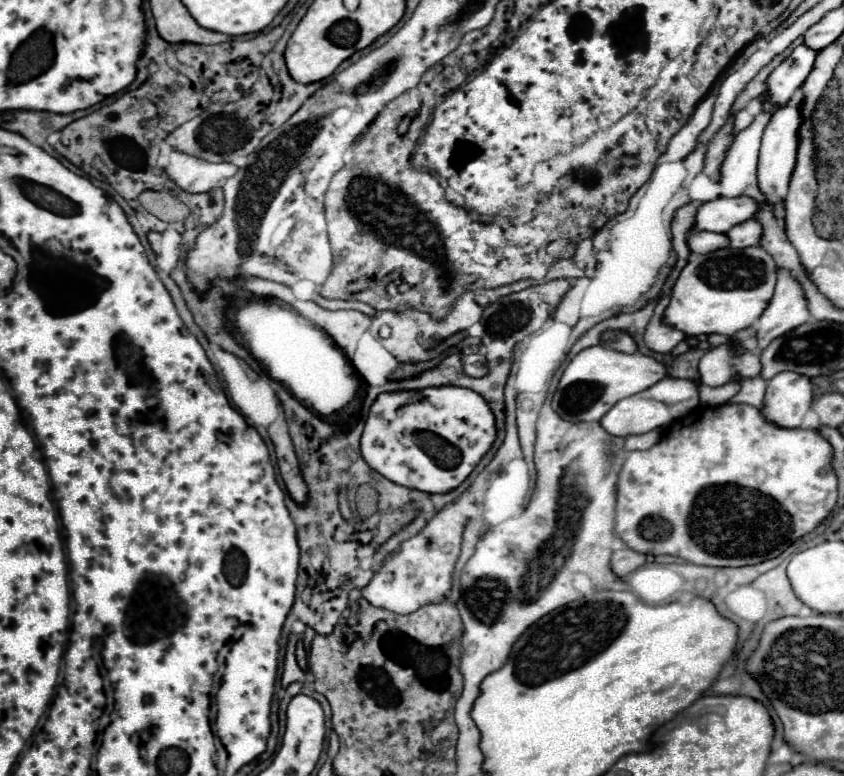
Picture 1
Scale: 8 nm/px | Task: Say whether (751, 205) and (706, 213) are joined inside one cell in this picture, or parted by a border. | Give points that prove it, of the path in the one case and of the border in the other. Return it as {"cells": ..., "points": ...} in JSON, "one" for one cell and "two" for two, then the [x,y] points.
{"cells":"one","points":[[733,211]]}

